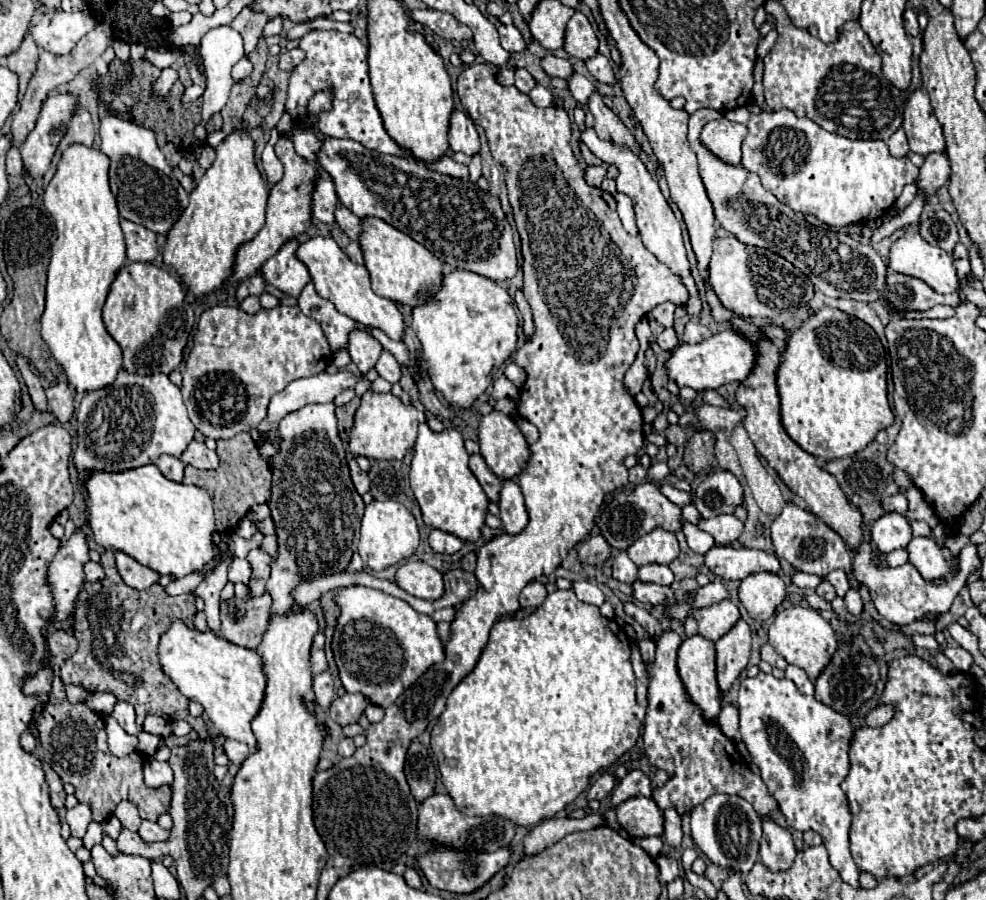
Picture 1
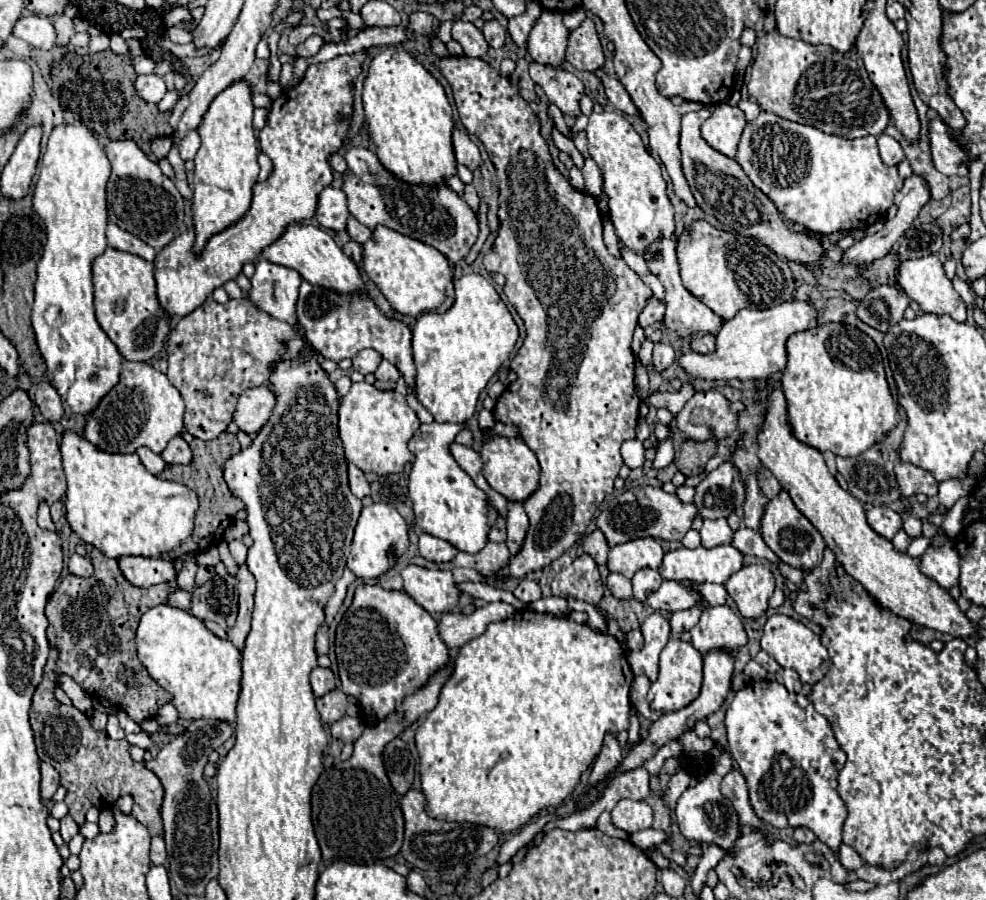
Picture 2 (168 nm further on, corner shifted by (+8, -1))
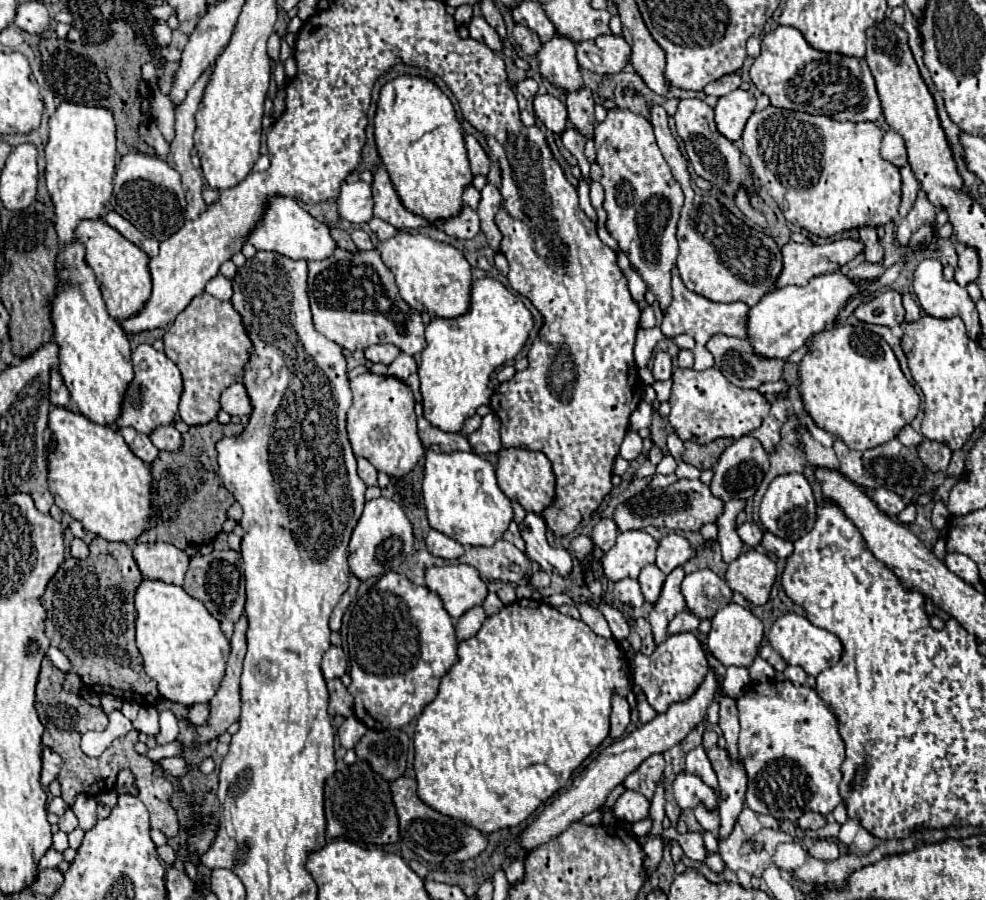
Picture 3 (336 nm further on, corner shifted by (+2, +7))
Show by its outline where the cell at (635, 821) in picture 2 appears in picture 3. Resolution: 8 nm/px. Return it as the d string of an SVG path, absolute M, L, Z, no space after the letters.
M626 790L614 804L614 816L624 822L644 820L648 818L648 812L650 812L650 802L634 790Z

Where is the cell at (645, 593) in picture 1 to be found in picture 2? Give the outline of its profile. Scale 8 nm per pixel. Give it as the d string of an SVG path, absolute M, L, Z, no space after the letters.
M664 580L662 586L648 596L646 606L652 610L666 610L666 612L676 612L676 610L686 610L688 606L696 606L702 596L696 590L684 588L680 582L670 582Z

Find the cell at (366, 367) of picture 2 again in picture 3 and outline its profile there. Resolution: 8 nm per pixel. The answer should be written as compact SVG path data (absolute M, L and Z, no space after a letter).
M374 344L374 346L368 346L364 354L366 354L366 360L382 362L388 366L400 354L400 350L394 344Z

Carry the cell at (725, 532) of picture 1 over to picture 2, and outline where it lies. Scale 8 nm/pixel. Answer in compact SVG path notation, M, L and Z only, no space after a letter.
M716 518L716 520L704 520L704 526L700 530L700 538L702 538L702 546L704 548L714 548L714 546L722 546L722 544L730 544L732 542L732 530L726 522L726 518Z

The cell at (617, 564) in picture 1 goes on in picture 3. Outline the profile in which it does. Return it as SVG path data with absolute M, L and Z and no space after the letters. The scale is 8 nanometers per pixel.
M624 578L624 580L616 582L614 598L626 606L642 606L642 602L644 602L640 584L638 584L638 580L632 580L632 578Z

